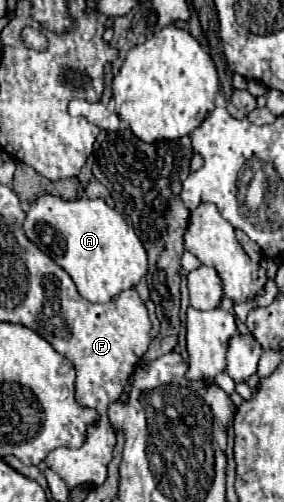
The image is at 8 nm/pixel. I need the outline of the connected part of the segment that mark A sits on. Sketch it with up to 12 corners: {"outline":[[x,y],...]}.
{"outline":[[42,195],[24,233],[88,301],[148,271],[138,235],[102,199]]}

